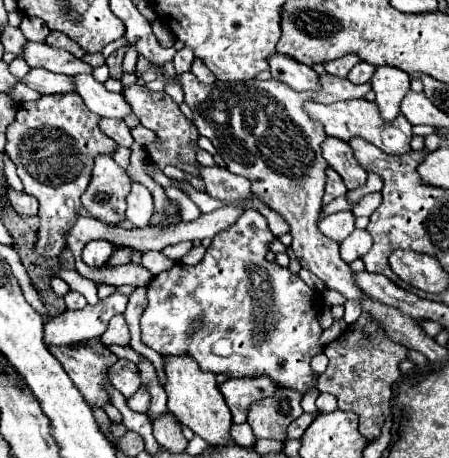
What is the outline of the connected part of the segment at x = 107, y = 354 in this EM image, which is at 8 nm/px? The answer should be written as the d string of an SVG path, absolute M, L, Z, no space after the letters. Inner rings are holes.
M93 339L91 345L77 349L49 347L49 351L61 361L65 373L71 377L71 381L91 407L103 409L111 401L105 389L105 379L107 369L117 361L117 357L105 345Z

